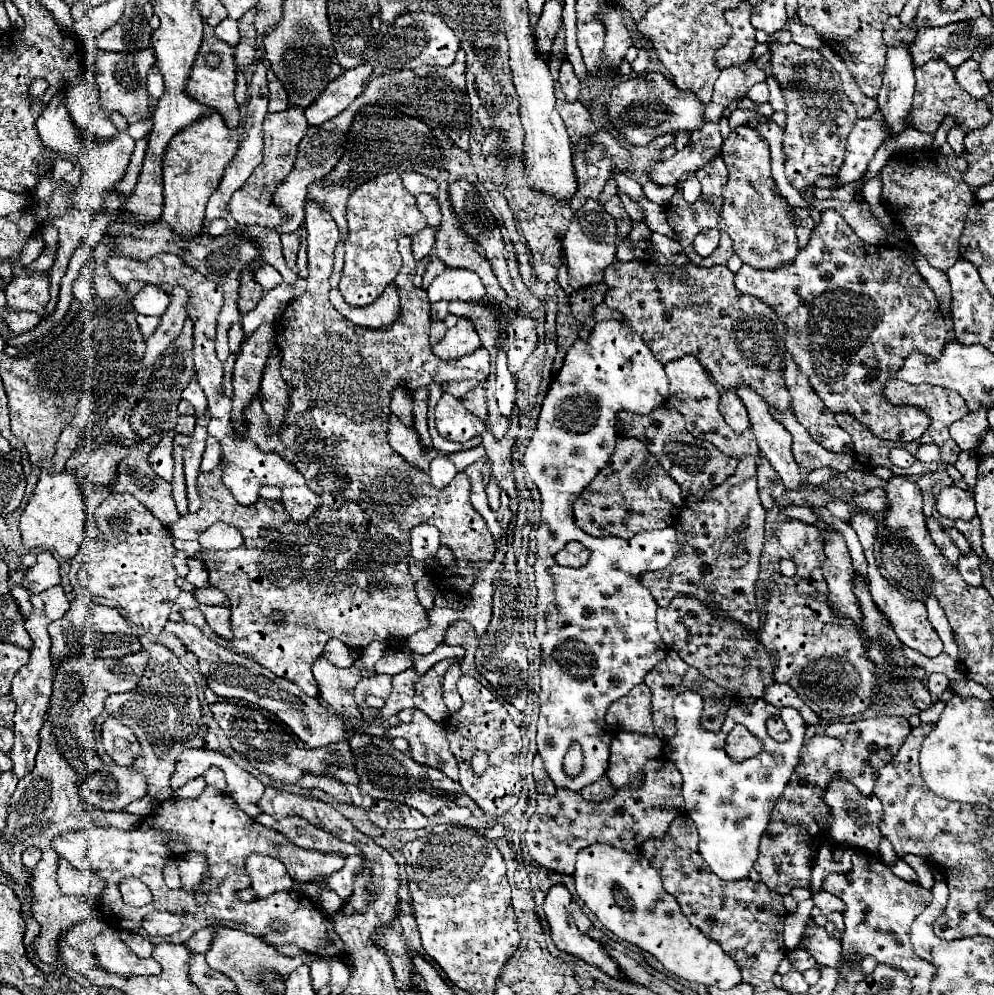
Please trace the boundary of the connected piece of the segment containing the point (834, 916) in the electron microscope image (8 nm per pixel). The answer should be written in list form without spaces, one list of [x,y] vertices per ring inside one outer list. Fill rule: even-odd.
[[[835,912],[827,916],[826,931],[836,939],[840,940],[844,930],[842,914]],[[836,928],[836,930],[834,930]]]

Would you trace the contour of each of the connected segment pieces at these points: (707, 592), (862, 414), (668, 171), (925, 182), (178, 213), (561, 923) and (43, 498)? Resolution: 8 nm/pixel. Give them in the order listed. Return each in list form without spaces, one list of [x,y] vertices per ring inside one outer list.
[[[760,454],[742,456],[736,472],[724,484],[720,484],[718,488],[712,488],[712,492],[708,492],[708,496],[704,496],[700,504],[686,504],[682,508],[678,520],[684,520],[684,524],[692,528],[692,536],[688,536],[688,544],[684,546],[684,552],[680,552],[680,556],[676,556],[668,568],[640,574],[640,582],[650,590],[658,606],[668,606],[676,594],[692,594],[698,600],[716,604],[718,616],[732,616],[734,620],[740,620],[746,628],[754,632],[758,630],[760,612],[756,604],[756,584],[760,574],[760,554],[764,546],[764,534],[766,534],[764,532],[766,510],[760,502],[760,494],[756,486],[758,460],[760,460]]]
[[[824,210],[808,244],[798,250],[794,262],[786,262],[774,270],[756,270],[742,264],[736,272],[736,288],[774,304],[776,314],[788,324],[788,352],[826,408],[832,412],[852,412],[880,438],[912,442],[924,434],[930,424],[924,412],[918,412],[918,408],[912,406],[896,408],[882,396],[884,384],[892,378],[892,372],[900,368],[908,352],[920,348],[920,352],[936,358],[948,338],[948,328],[934,292],[904,252],[886,244],[868,244],[860,240],[838,212]]]
[[[706,122],[704,128],[692,132],[690,142],[682,152],[676,152],[670,160],[656,162],[650,168],[650,178],[656,184],[678,184],[678,180],[684,174],[694,174],[702,166],[708,164],[708,160],[714,160],[720,156],[722,148],[722,136],[720,136],[720,124],[718,122]]]
[[[930,148],[896,154],[880,172],[880,202],[888,204],[890,210],[897,210],[895,220],[908,232],[910,244],[928,260],[930,266],[944,272],[960,258],[960,236],[964,232],[968,208],[976,202],[970,186],[964,182],[966,170],[966,152],[960,156],[946,156],[940,150]]]
[[[218,112],[178,132],[164,154],[164,210],[160,220],[170,226],[178,238],[198,238],[202,234],[202,218],[208,198],[218,188],[224,168],[238,148],[236,130],[228,128]]]
[[[554,884],[548,890],[546,902],[544,902],[544,912],[546,912],[546,920],[550,924],[552,940],[560,950],[564,950],[572,956],[578,956],[578,958],[586,960],[588,964],[596,964],[610,976],[622,978],[622,972],[618,970],[616,962],[606,954],[606,950],[596,940],[592,940],[590,936],[582,934],[576,928],[574,918],[570,914],[570,892],[564,884]]]
[[[42,470],[40,480],[36,484],[34,496],[26,504],[22,516],[20,516],[20,532],[22,532],[22,544],[26,548],[44,546],[50,552],[56,552],[62,558],[72,558],[78,550],[80,540],[84,538],[84,522],[88,518],[82,486],[78,482],[76,472],[64,470],[60,474],[48,474]]]

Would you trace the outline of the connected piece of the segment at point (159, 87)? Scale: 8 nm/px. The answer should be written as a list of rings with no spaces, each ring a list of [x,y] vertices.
[[[157,65],[148,74],[148,92],[152,100],[160,100],[160,96],[164,96],[164,80]]]

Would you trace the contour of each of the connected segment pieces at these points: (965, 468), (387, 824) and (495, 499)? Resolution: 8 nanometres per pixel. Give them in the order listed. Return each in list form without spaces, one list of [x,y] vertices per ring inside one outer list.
[[[964,450],[964,452],[958,456],[958,460],[956,460],[954,466],[962,472],[964,480],[968,482],[968,486],[974,488],[974,484],[976,484],[976,472],[978,472],[976,452],[974,452],[974,450]]]
[[[374,800],[374,806],[368,812],[368,816],[376,826],[384,830],[396,830],[396,828],[412,830],[424,826],[424,816],[418,810],[390,800]]]
[[[488,482],[486,494],[488,494],[490,508],[492,508],[492,510],[498,510],[498,508],[500,508],[500,488],[498,488],[498,484],[496,484],[496,482]]]

